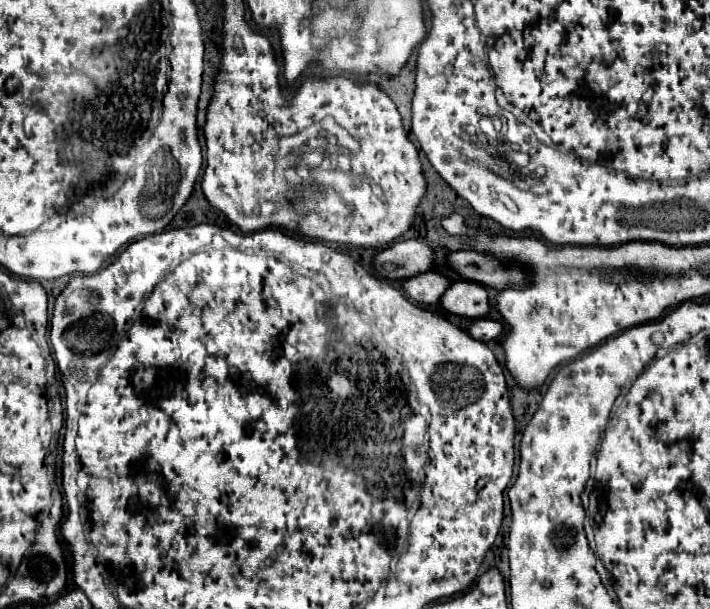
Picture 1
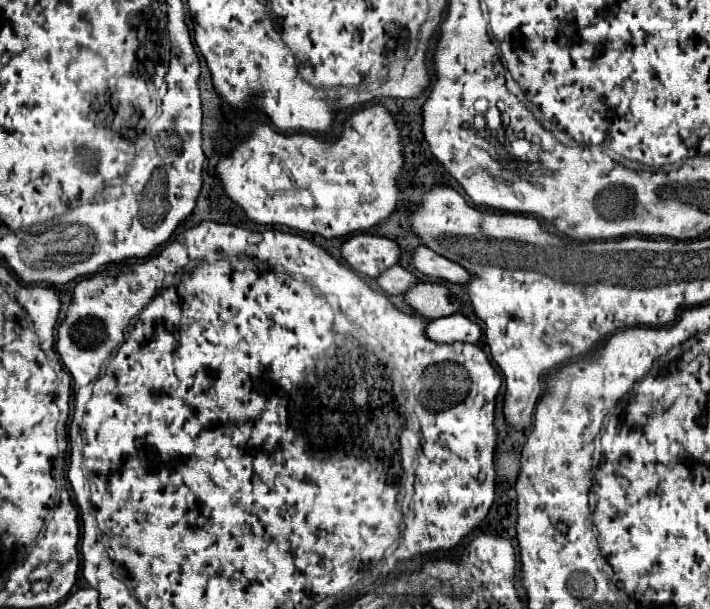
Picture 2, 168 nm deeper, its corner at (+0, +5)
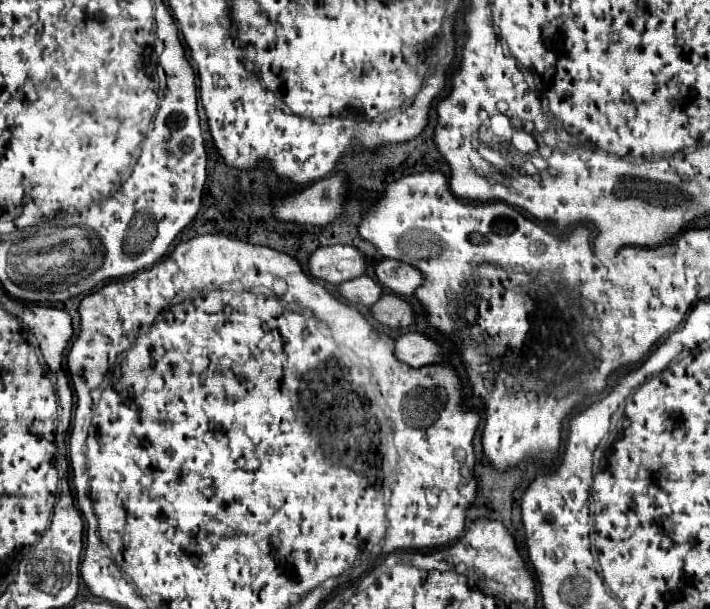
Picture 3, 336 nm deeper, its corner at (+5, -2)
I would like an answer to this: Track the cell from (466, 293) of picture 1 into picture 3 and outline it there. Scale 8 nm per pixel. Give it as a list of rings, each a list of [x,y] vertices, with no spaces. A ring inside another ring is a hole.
[[[390,292],[382,294],[380,300],[370,306],[370,316],[388,328],[406,328],[414,322],[410,304]]]

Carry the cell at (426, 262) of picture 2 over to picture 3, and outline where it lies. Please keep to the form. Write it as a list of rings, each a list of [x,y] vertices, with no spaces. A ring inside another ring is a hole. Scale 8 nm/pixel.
[[[380,260],[376,262],[374,270],[376,270],[376,280],[398,296],[414,294],[414,290],[424,282],[422,274],[416,268],[396,260]]]

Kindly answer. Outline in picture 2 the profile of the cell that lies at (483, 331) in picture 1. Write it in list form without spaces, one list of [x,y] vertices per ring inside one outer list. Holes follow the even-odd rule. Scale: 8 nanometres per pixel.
[[[461,313],[435,319],[427,325],[427,337],[437,343],[453,343],[453,341],[477,343],[481,339],[481,335],[483,335],[481,325],[467,319]]]

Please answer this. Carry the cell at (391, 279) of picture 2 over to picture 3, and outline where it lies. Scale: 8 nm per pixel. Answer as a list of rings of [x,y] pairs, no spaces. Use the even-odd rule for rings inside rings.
[[[358,276],[354,280],[348,280],[344,284],[338,286],[338,294],[348,300],[350,304],[364,304],[364,306],[372,306],[380,294],[382,288],[376,280],[368,278],[368,276]]]

